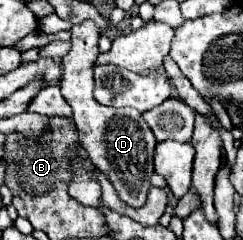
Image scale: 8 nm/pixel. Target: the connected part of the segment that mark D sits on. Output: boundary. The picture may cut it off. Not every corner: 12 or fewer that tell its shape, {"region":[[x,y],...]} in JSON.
{"region":[[95,24],[71,30],[61,94],[81,146],[141,208],[155,136],[135,108],[93,98]]}

